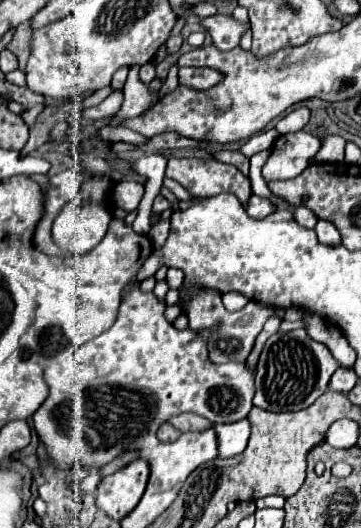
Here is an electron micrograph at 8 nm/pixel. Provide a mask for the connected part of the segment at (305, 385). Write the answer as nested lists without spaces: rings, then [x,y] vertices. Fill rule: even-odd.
[[[305,330],[277,332],[273,334],[261,352],[255,368],[255,396],[253,404],[269,412],[297,412],[309,408],[329,384],[329,378],[339,368],[329,348],[309,338]]]

